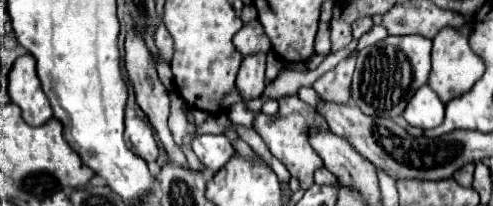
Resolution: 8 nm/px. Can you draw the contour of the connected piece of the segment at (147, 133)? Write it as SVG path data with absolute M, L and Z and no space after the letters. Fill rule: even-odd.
M126 116L126 144L146 162L158 158L158 144L154 140L154 130L138 116Z

